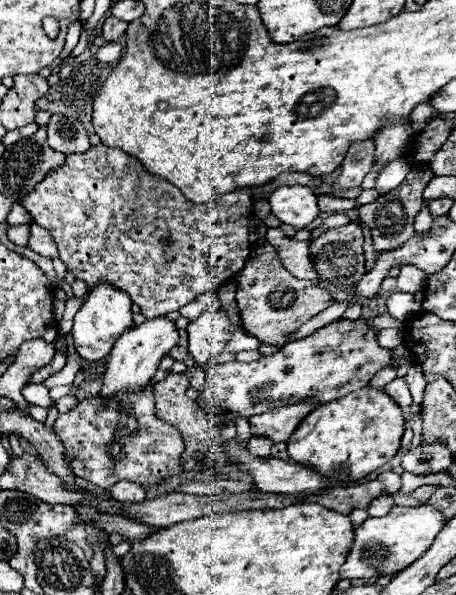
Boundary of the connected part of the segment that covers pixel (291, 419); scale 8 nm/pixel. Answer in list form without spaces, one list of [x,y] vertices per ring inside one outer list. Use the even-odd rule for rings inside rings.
[[[300,400],[274,412],[262,412],[262,416],[250,416],[252,434],[268,436],[272,442],[286,442],[296,426],[318,406],[316,400]]]

